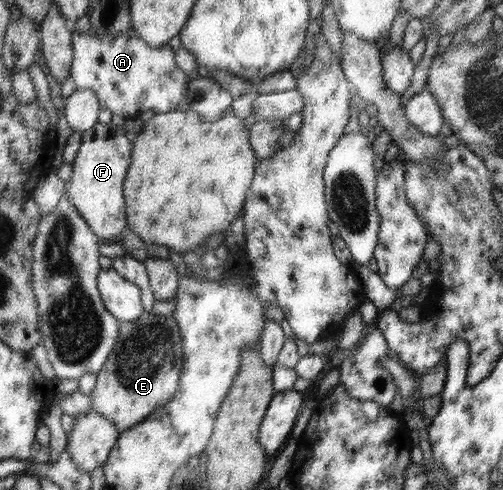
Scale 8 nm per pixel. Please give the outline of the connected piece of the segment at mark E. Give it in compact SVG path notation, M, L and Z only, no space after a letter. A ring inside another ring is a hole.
M154 312L140 314L134 322L121 322L116 344L110 352L104 366L97 374L95 388L91 393L91 410L99 411L106 419L111 419L120 432L132 429L146 418L150 417L157 409L167 404L175 396L179 386L179 377L183 368L182 336L173 315L164 316Z

